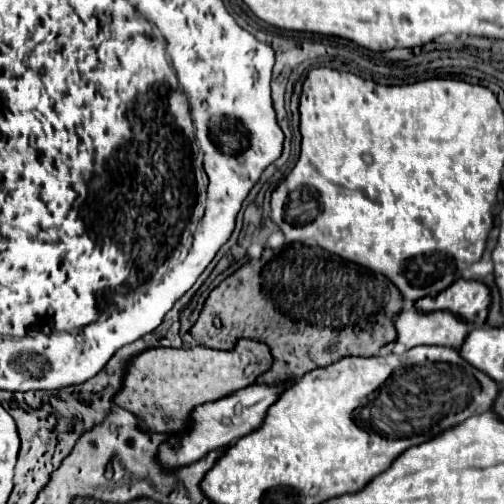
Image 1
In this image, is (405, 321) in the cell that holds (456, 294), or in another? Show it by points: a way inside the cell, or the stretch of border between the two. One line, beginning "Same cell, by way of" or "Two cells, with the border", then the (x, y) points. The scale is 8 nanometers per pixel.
Two cells, with the border (415, 308), (422, 312), (451, 311), (451, 313), (458, 315), (469, 323), (471, 329)

